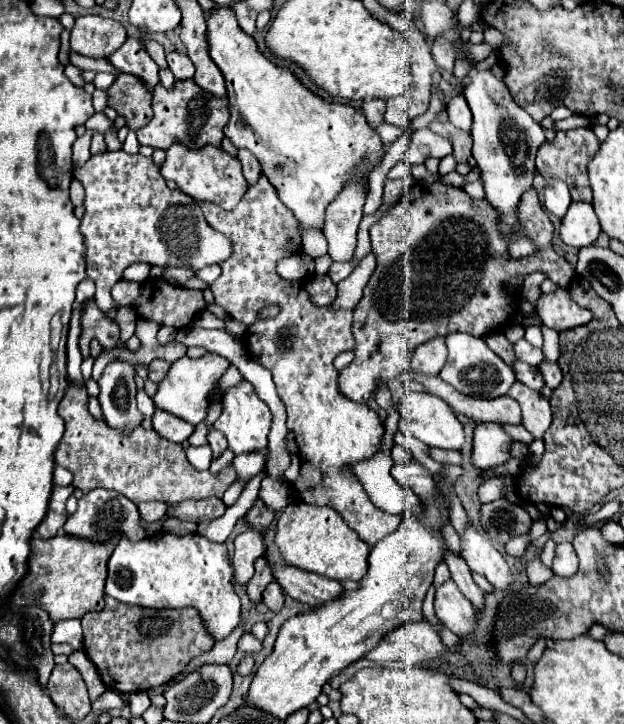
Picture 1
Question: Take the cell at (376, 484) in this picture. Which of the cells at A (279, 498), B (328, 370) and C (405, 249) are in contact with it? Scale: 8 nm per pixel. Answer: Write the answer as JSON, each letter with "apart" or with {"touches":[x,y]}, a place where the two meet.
{"A":"apart","B":{"touches":[360,481]},"C":{"touches":[376,388]}}

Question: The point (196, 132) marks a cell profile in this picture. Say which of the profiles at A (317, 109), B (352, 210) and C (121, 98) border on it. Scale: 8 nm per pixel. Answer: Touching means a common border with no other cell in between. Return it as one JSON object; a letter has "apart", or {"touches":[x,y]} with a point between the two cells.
{"A":{"touches":[228,116]},"B":"apart","C":{"touches":[152,113]}}

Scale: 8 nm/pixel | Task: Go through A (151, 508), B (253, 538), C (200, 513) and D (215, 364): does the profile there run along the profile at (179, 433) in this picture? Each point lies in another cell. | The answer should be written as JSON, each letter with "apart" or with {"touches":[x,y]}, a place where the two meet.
{"A":"apart","B":"apart","C":"apart","D":{"touches":[176,416]}}

